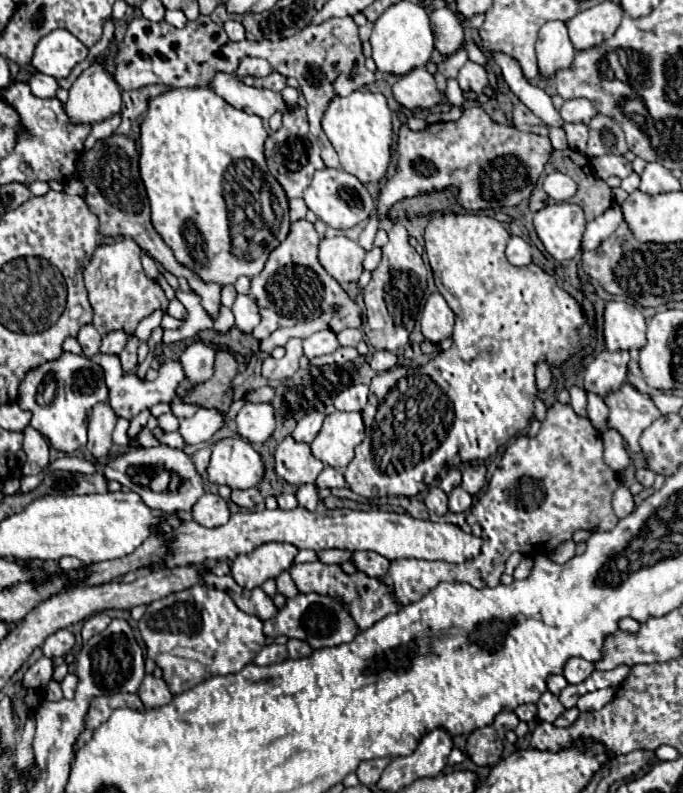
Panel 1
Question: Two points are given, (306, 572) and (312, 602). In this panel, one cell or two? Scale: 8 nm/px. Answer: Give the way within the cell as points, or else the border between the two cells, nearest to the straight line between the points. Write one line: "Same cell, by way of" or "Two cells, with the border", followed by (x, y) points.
Two cells, with the border (300, 592), (332, 595), (340, 600), (344, 600), (350, 610), (350, 614), (355, 619), (355, 623), (358, 623), (360, 630)

